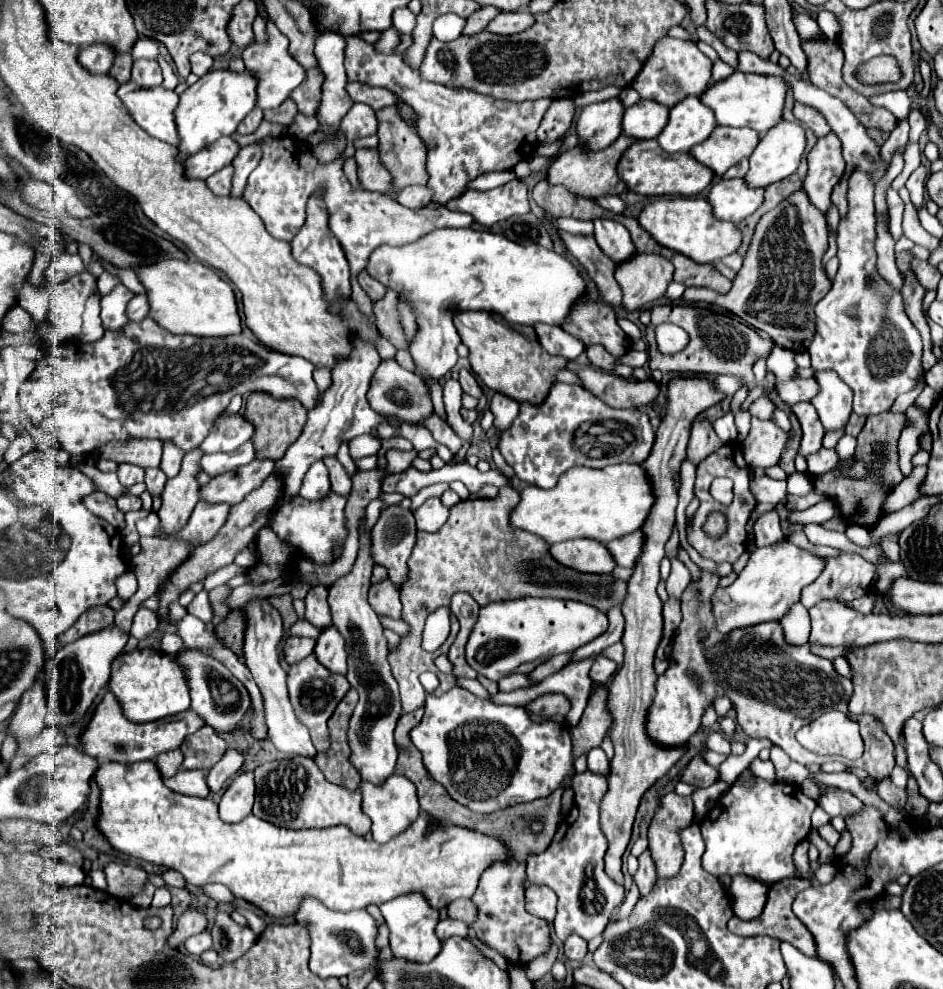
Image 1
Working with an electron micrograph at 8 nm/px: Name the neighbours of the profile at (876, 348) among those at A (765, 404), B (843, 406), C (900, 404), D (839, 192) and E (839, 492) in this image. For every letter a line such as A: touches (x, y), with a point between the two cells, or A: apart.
A: apart
B: touches (843, 382)
C: touches (905, 392)
D: touches (846, 197)
E: touches (878, 413)

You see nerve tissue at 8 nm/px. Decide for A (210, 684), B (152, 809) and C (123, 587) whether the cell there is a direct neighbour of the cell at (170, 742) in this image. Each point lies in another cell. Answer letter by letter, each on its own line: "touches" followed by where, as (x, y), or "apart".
A: touches (198, 714)
B: touches (125, 763)
C: apart

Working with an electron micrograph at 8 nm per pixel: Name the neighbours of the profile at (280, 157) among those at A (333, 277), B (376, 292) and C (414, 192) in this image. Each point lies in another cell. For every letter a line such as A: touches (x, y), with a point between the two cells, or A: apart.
A: touches (331, 234)
B: touches (363, 288)
C: touches (409, 206)

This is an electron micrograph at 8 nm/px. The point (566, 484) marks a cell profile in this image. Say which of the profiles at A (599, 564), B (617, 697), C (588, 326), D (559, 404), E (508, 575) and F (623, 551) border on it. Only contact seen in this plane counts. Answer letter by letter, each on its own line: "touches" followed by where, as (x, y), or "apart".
A: touches (578, 539)
B: touches (652, 493)
C: apart
D: touches (581, 465)
E: touches (520, 530)
F: touches (623, 535)

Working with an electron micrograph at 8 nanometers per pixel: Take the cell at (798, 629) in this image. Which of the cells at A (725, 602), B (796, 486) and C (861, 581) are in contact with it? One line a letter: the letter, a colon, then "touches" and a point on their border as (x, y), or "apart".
A: touches (789, 610)
B: apart
C: touches (804, 606)

